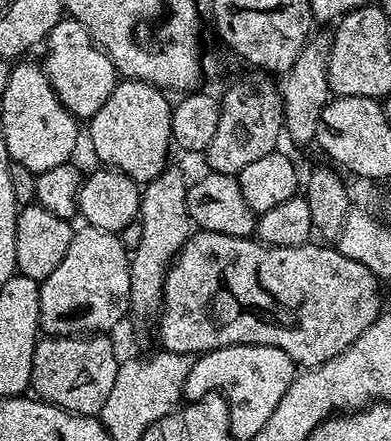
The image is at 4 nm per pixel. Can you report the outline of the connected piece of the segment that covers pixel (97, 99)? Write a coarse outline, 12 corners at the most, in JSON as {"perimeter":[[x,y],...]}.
{"perimeter":[[73,19],[52,27],[40,64],[76,118],[96,115],[120,80]]}

